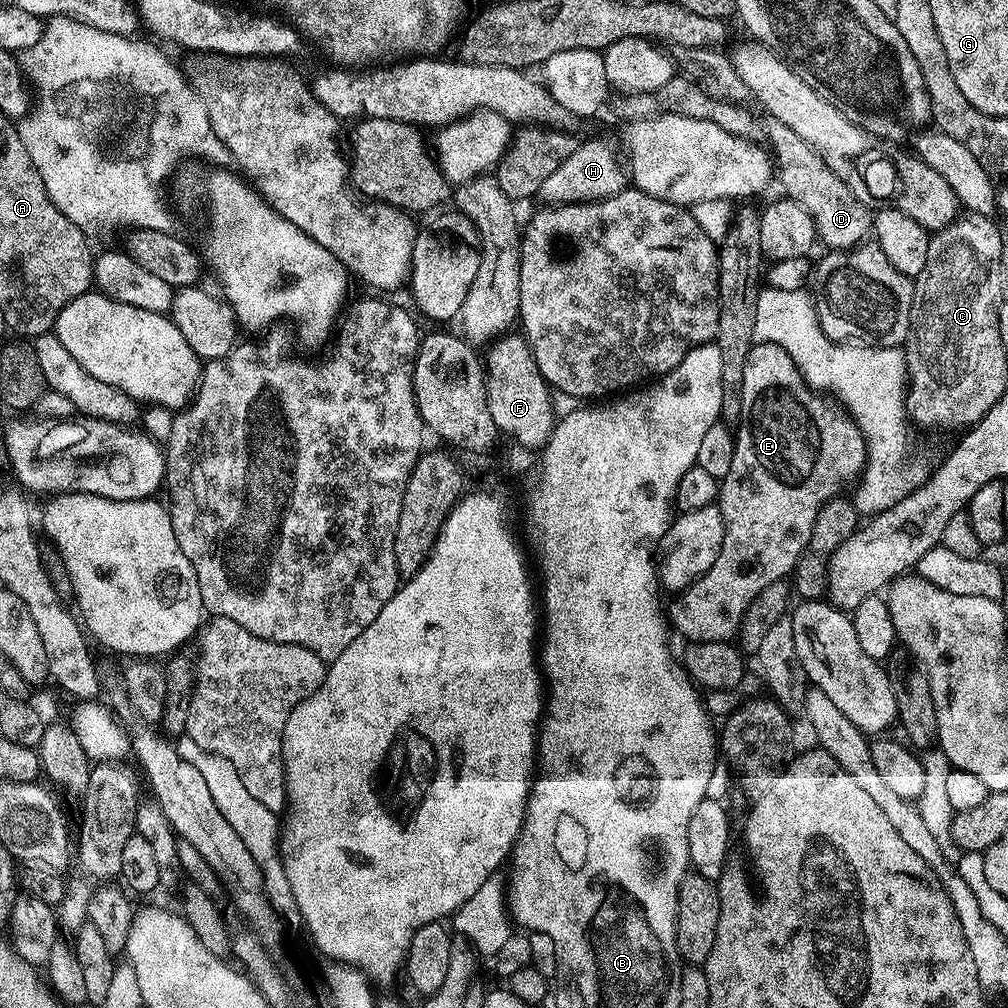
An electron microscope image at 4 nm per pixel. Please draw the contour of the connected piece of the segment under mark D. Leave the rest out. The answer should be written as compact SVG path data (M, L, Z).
M760 114L752 115L752 125L756 132L756 140L762 142L766 138L772 146L773 157L783 164L780 182L783 192L789 199L798 201L809 214L816 226L817 239L827 249L838 252L849 251L859 243L863 243L872 230L872 214L864 204L854 198L849 187L832 170L820 155L798 134L786 126L784 122Z

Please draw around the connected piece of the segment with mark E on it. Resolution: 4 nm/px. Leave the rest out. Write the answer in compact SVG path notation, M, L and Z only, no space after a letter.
M753 343L742 370L738 427L734 432L736 445L730 474L718 484L718 507L724 516L720 553L706 574L677 595L680 597L672 604L672 616L670 612L671 627L675 631L677 628L688 642L731 641L742 627L750 602L754 602L770 582L793 575L796 563L808 551L818 510L822 510L826 502L847 493L844 491L861 479L868 462L868 441L852 413L835 399L817 394L782 346Z

